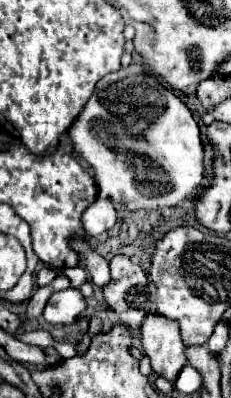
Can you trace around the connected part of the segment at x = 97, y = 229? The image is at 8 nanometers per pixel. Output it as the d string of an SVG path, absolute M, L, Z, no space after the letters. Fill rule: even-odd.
M96 200L86 212L82 214L82 228L88 236L98 236L108 232L116 224L116 208L110 200Z

